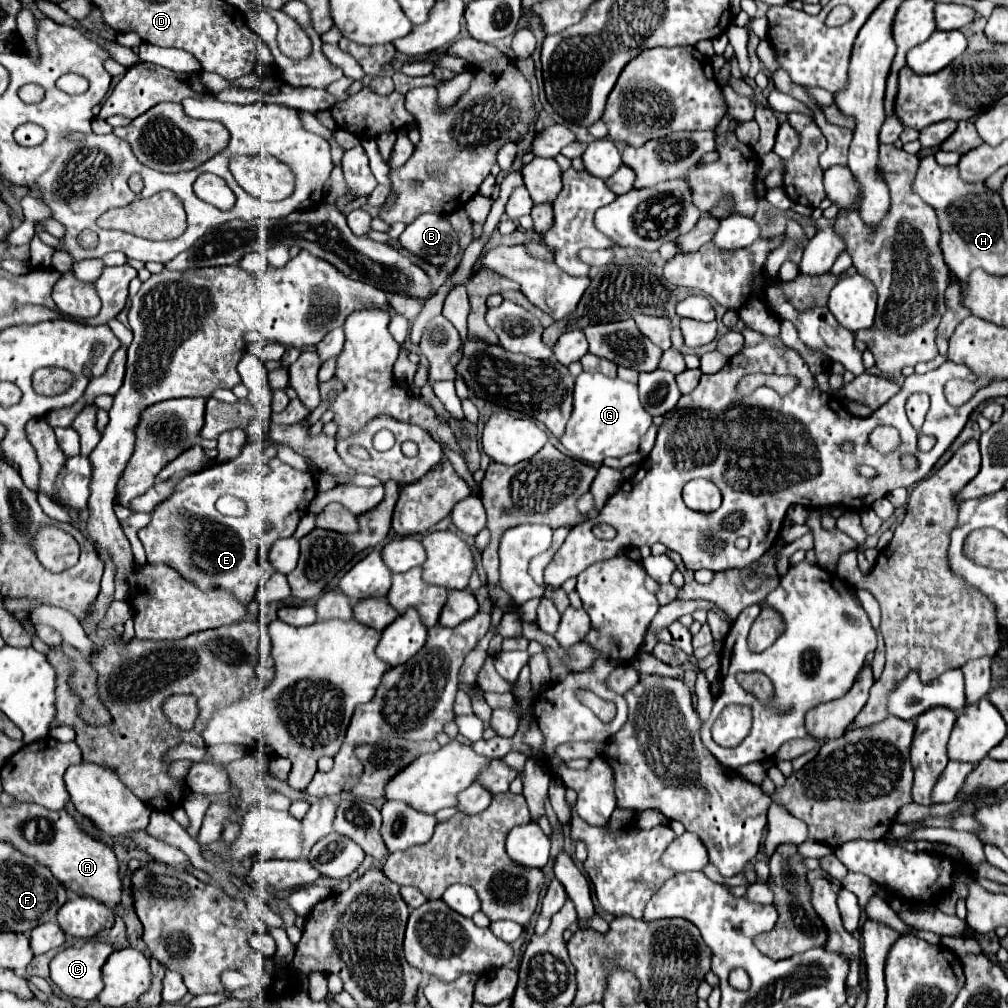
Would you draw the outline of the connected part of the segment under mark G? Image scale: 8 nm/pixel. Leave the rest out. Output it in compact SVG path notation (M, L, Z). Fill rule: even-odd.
M580 373L578 379L576 379L576 387L574 387L574 409L572 409L570 421L566 425L566 431L560 437L560 443L578 461L598 467L598 465L602 465L602 461L606 457L624 457L628 453L638 451L640 439L644 437L644 433L648 431L650 425L652 425L652 415L646 413L646 409L640 405L636 385L632 385L628 381L622 381L618 377L616 379L604 377L602 373Z

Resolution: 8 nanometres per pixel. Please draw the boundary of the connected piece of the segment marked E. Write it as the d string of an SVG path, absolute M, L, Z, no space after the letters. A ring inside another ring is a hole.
M246 444L236 459L230 459L226 463L214 463L206 467L206 471L184 477L176 485L174 493L154 509L150 525L140 529L138 537L146 549L148 563L170 565L184 577L190 577L190 581L196 581L196 585L200 585L202 589L224 587L240 597L244 603L250 603L256 595L258 585L264 579L258 565L258 549L268 558L268 553L277 539L292 537L300 523L300 517L308 511L314 495L314 479L308 473L300 473L290 465L282 463L275 446L265 447L261 451L256 445Z

